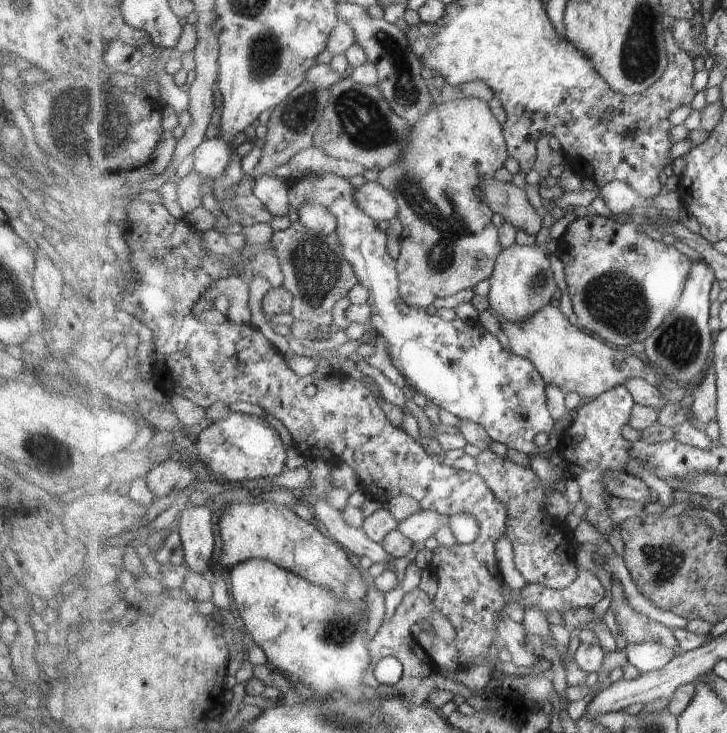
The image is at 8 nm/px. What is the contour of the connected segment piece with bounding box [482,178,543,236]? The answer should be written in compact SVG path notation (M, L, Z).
M491 178L482 185L483 200L493 212L503 216L505 223L536 236L543 228L543 218L529 202L525 190L515 185Z

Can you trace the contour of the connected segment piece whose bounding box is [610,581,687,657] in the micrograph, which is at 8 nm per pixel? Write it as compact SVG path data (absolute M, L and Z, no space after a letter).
M616 581L611 592L613 592L613 600L610 608L614 612L616 622L620 625L621 633L627 643L657 642L659 644L661 642L663 646L675 650L675 657L687 654L687 650L683 650L675 638L671 627L637 612L629 604L629 598L627 598L621 582Z

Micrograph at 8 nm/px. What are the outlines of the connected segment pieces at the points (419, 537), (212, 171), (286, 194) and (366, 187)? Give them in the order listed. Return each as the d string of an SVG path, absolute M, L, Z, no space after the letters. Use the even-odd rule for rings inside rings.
M425 508L423 512L402 520L398 529L413 542L425 542L428 538L435 537L439 526L445 523L451 526L451 515Z
M218 136L203 140L193 153L192 170L203 174L205 178L223 176L233 158L233 148Z
M274 172L276 175L272 176L271 174L258 176L257 184L253 188L254 196L256 196L265 208L269 210L272 216L288 216L289 207L290 207L290 184L287 181L287 178L279 178L277 172Z
M367 181L363 186L357 186L357 202L361 204L361 210L365 210L365 214L377 222L393 220L399 214L395 196L377 181Z

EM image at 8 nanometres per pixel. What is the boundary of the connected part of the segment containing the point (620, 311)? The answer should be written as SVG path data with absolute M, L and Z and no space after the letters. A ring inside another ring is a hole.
M589 211L585 217L564 225L563 232L555 239L558 244L556 255L564 266L567 294L577 321L589 332L617 347L644 342L679 304L693 260L679 252L679 248L653 240L643 230L639 230L635 223L615 222L611 217Z

